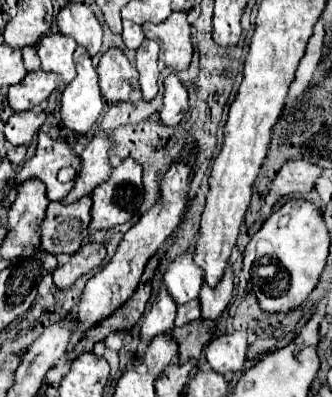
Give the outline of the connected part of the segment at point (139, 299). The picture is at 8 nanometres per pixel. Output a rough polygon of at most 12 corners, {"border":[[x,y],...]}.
{"border":[[148,276],[134,296],[92,328],[72,352],[92,352],[110,332],[130,330],[144,314],[152,288]]}

